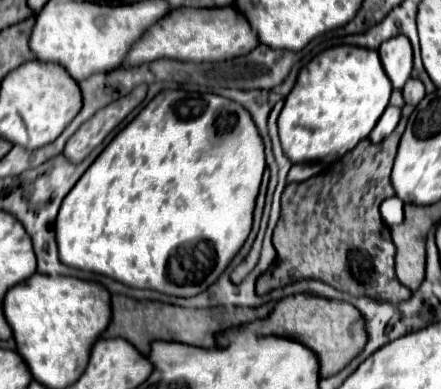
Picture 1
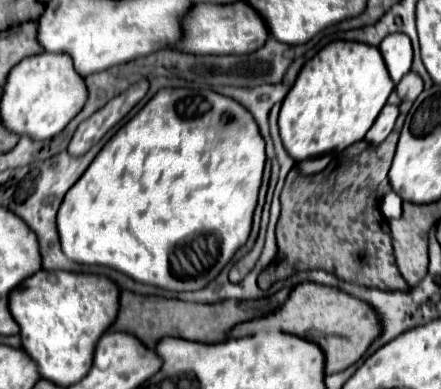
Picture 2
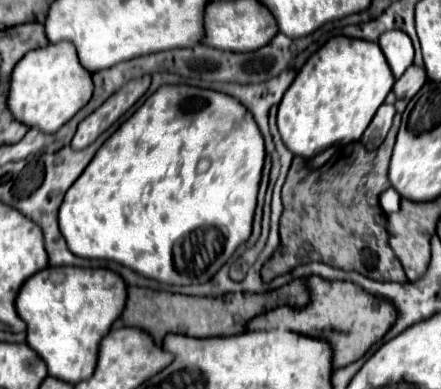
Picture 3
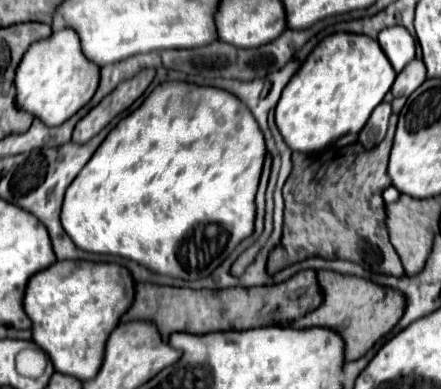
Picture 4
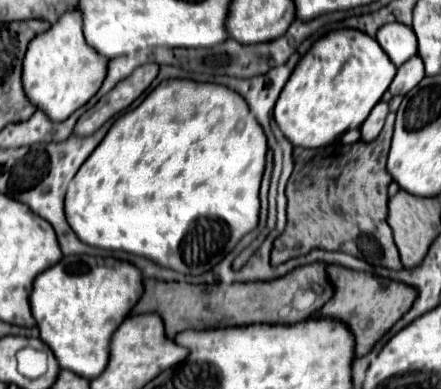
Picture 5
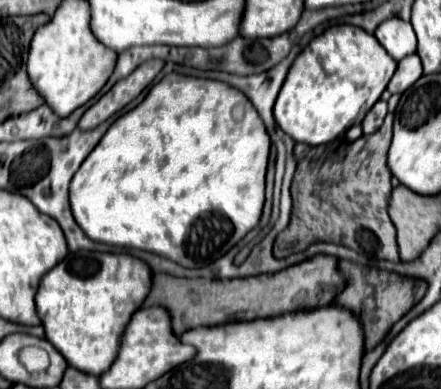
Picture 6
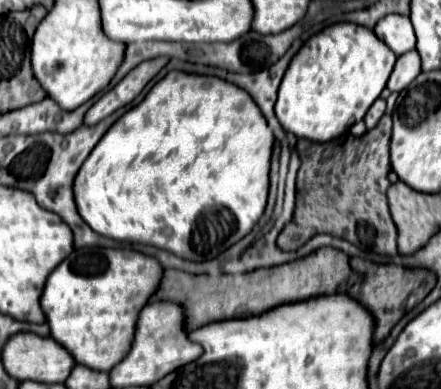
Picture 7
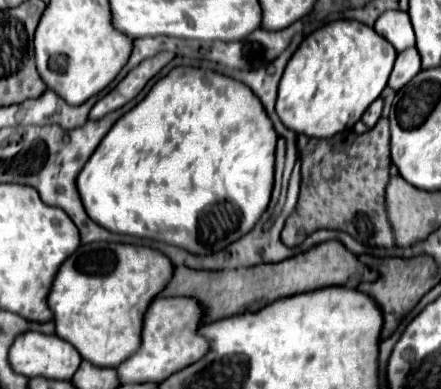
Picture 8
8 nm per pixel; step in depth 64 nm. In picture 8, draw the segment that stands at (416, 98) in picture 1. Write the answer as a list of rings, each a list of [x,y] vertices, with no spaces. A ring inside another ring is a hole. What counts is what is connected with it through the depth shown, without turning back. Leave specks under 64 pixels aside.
[[[408,48],[404,52],[398,54],[394,70],[390,74],[388,86],[392,90],[400,90],[402,86],[406,86],[416,74],[420,72],[420,54],[416,48]]]

